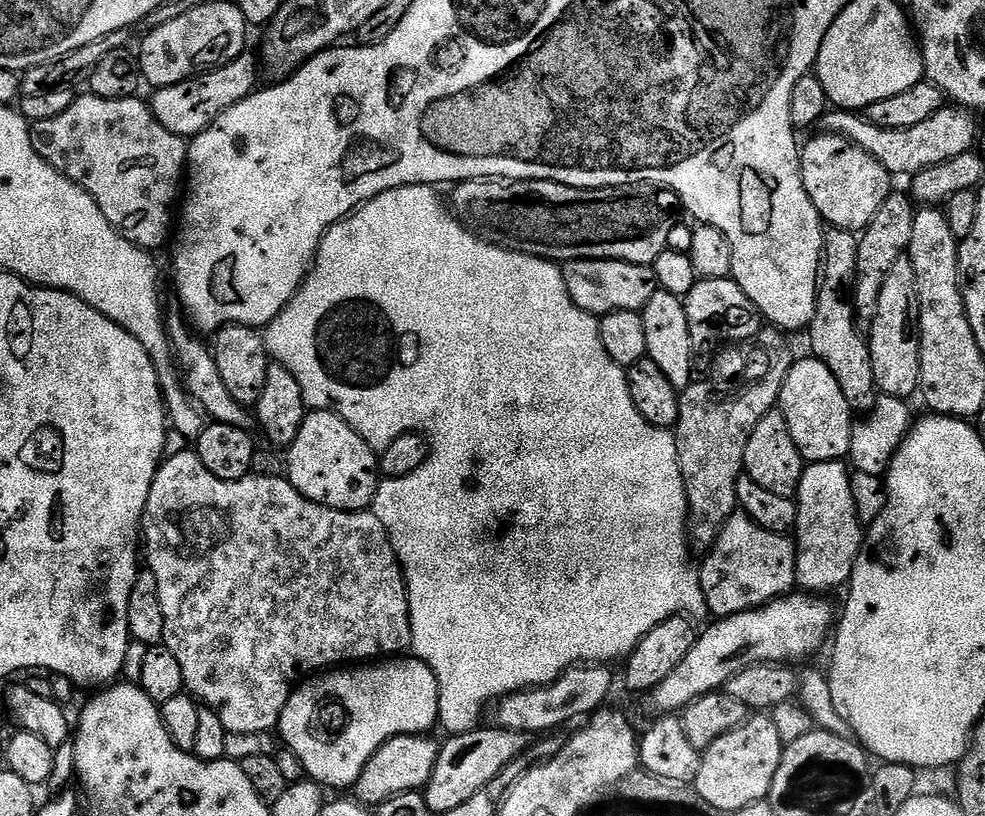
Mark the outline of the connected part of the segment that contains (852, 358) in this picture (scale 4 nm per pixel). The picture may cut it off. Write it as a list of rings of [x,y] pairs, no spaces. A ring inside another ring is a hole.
[[[829,227],[824,234],[824,254],[822,271],[818,277],[816,313],[808,323],[806,337],[808,336],[808,344],[812,347],[811,355],[821,360],[830,370],[830,374],[834,374],[834,379],[838,381],[838,386],[842,386],[842,394],[846,394],[853,413],[867,414],[876,404],[878,389],[874,382],[874,366],[868,341],[856,323],[854,293],[857,270],[857,233]]]

